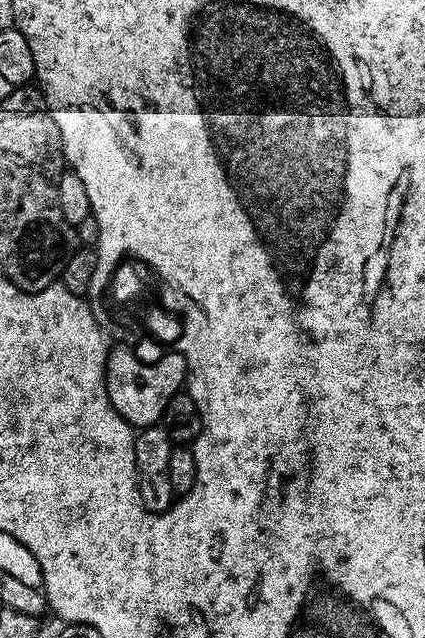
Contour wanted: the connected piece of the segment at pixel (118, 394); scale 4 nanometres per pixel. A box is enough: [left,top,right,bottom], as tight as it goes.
[105,345,189,429]

